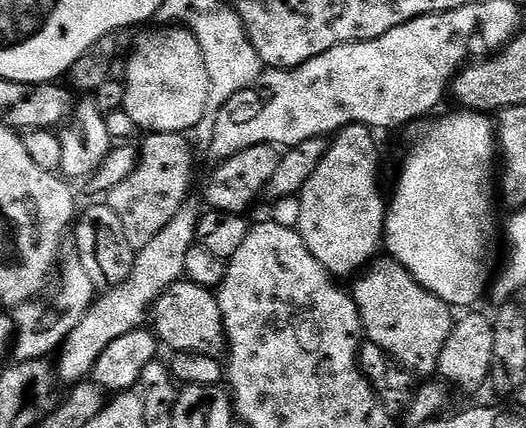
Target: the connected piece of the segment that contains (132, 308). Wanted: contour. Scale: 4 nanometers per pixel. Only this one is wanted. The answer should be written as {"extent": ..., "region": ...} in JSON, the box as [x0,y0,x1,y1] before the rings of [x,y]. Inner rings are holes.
{"extent":[58,203,201,386],"region":[[[192,203],[184,204],[178,215],[174,215],[174,219],[170,219],[170,223],[166,223],[166,227],[162,227],[162,231],[146,247],[138,250],[128,278],[97,296],[78,327],[70,331],[59,350],[58,377],[63,384],[65,381],[65,386],[79,385],[85,379],[91,378],[92,369],[98,363],[102,351],[106,351],[106,347],[110,347],[114,339],[122,339],[122,335],[141,328],[158,298],[184,277],[186,251],[190,251],[196,244],[196,225],[201,216],[201,210],[196,210]]]}

